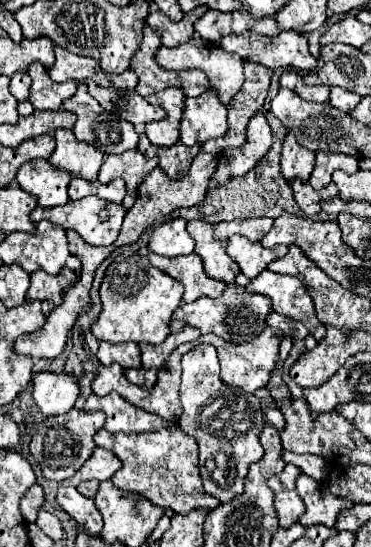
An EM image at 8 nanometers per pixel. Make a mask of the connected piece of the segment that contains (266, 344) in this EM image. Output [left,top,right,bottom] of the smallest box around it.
[186,327,284,393]

